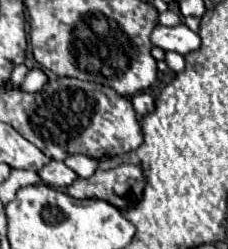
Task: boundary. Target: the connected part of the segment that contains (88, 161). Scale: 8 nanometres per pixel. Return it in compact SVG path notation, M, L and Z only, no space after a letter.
M68 155L65 164L73 169L79 177L88 178L92 176L98 168L98 161L86 155Z

